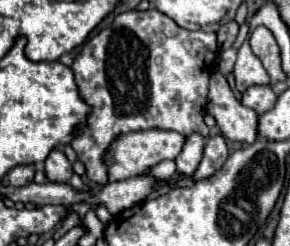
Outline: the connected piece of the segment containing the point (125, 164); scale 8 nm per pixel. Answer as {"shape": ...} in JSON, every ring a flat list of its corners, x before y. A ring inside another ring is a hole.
{"shape":[[144,130,144,132,130,132,120,136,118,142,112,144,112,150,108,154,108,164,110,164,110,182,116,180,126,180,138,174,144,174,150,166,162,162,162,160,172,160,178,156,186,142,186,136,172,132,172,130]]}

